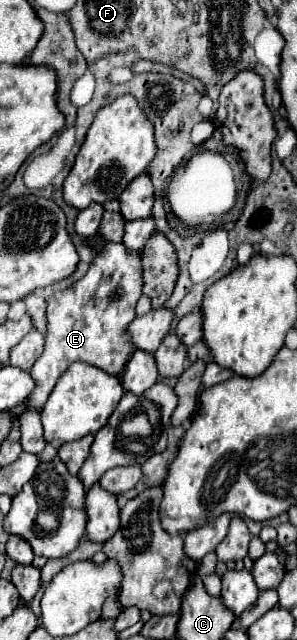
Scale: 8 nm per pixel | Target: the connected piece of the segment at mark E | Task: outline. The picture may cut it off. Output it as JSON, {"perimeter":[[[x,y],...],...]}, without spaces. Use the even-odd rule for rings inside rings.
{"perimeter":[[[107,243],[93,259],[85,277],[49,299],[45,351],[29,369],[35,379],[35,389],[27,399],[29,409],[39,411],[45,405],[57,379],[75,361],[83,361],[115,377],[123,373],[123,365],[133,353],[133,345],[127,341],[125,329],[135,319],[135,305],[143,295],[141,285],[143,267],[139,253],[129,253],[123,243]]]}

